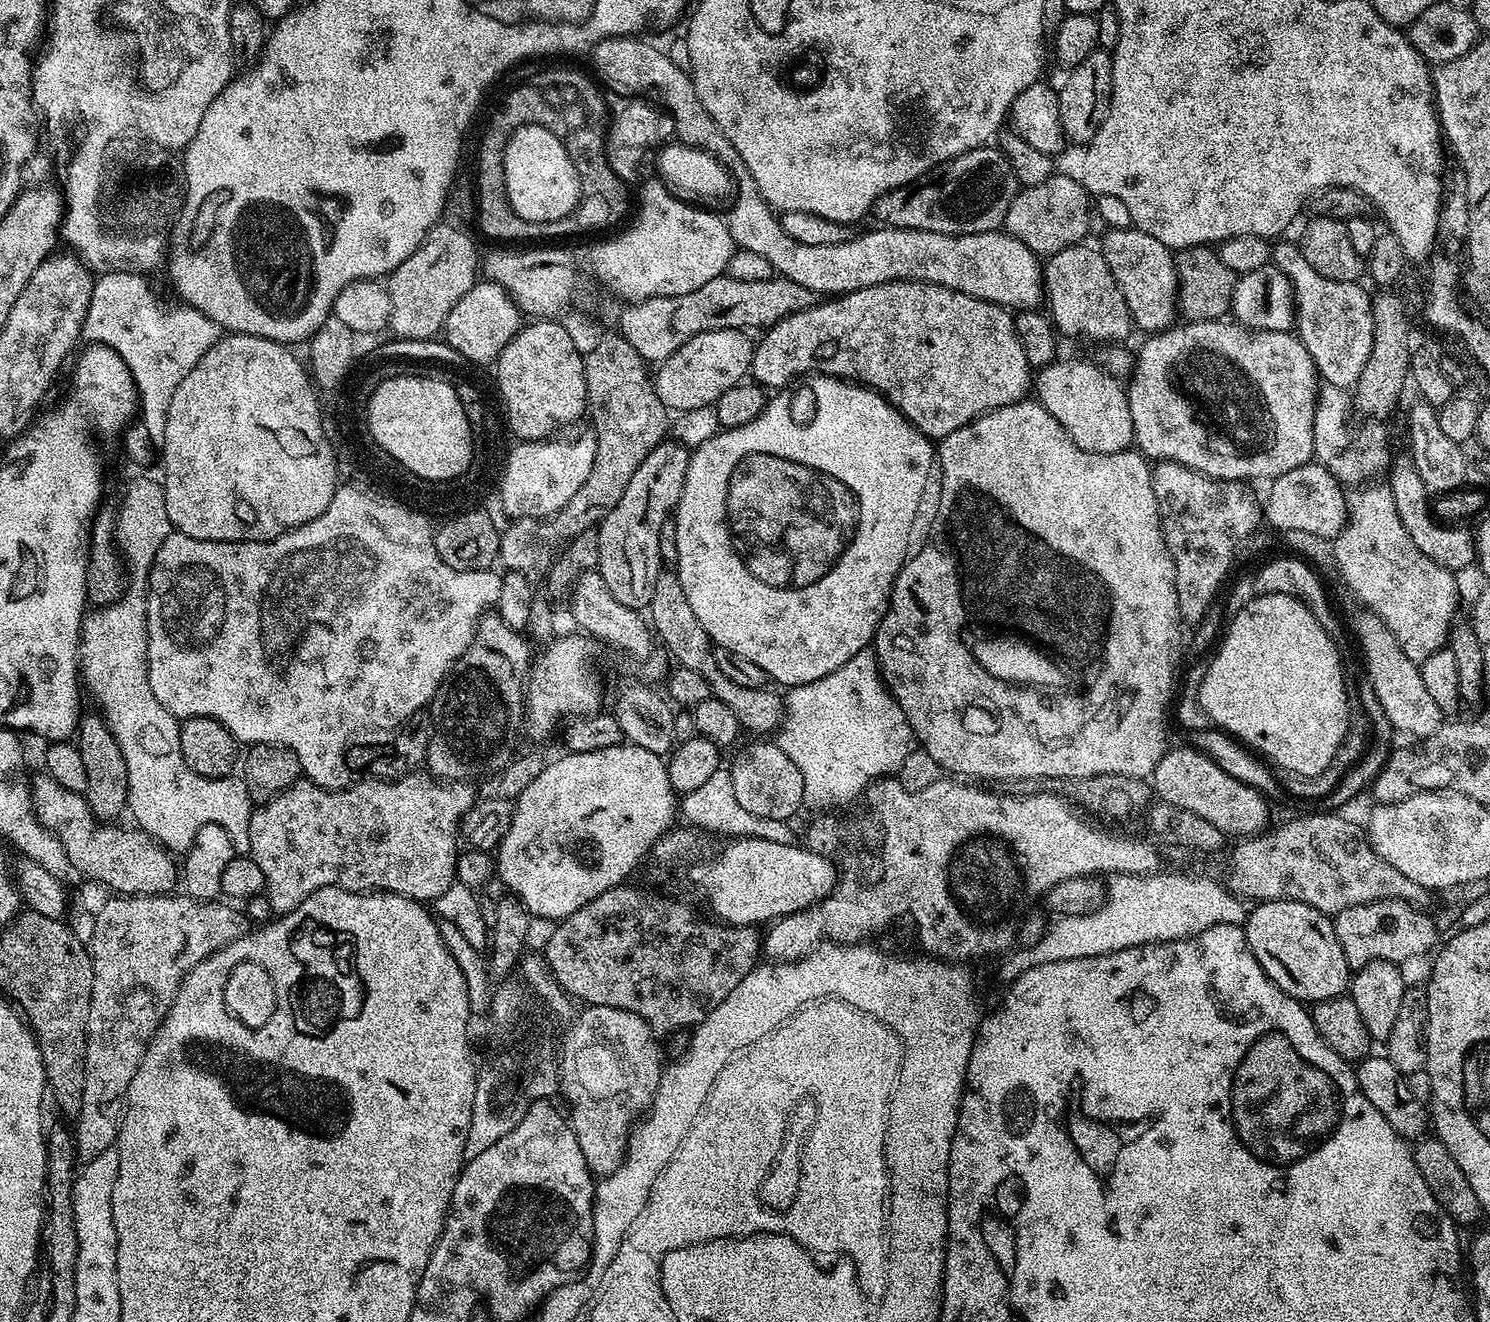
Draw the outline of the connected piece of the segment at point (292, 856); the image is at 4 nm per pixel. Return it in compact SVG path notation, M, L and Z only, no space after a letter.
M427 771L412 772L406 778L401 780L378 780L367 778L359 784L353 782L348 785L343 792L331 792L322 786L318 786L313 780L301 778L296 783L289 786L284 792L279 793L270 801L253 807L252 817L250 818L250 855L252 861L262 870L264 875L264 886L266 897L276 908L281 908L281 913L287 914L296 909L301 902L311 898L314 893L321 890L339 890L342 892L393 892L406 900L415 900L417 902L435 902L446 890L450 890L452 884L457 883L456 879L456 858L461 837L461 820L468 810L478 800L478 794L472 788L473 785L468 782L445 782L436 779L435 776Z

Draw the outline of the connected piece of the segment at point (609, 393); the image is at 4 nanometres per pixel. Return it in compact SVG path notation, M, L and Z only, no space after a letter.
M613 334L612 337L601 339L594 350L583 353L584 373L586 374L586 394L588 395L587 415L592 415L591 431L596 435L596 453L594 454L593 469L590 470L586 482L570 500L562 506L560 512L547 519L536 519L534 517L522 517L513 519L500 534L500 554L498 564L501 569L509 572L522 574L527 580L533 582L543 581L548 575L548 571L554 566L554 557L550 555L552 544L558 546L558 538L564 536L568 541L573 540L584 530L596 528L600 521L618 506L618 498L626 494L626 486L630 486L630 478L634 478L634 470L642 466L642 458L654 450L661 440L665 439L670 432L670 412L665 408L656 393L656 385L650 375L649 365L626 342L623 336Z

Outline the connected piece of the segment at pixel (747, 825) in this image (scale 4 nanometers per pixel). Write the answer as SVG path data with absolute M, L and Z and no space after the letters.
M721 768L714 772L713 777L705 783L698 786L698 789L692 790L690 794L684 796L680 802L680 814L687 825L705 832L714 832L724 834L726 838L747 838L757 837L773 843L782 845L794 845L798 842L796 832L789 821L780 819L762 819L757 815L749 814L738 803L735 797L733 776L729 769Z

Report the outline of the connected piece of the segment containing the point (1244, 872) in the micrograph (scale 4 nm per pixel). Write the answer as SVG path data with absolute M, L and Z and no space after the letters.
M1319 810L1313 816L1296 816L1285 824L1239 841L1228 856L1226 887L1234 896L1248 902L1293 900L1325 914L1335 914L1350 906L1379 900L1404 900L1427 905L1429 889L1410 882L1406 874L1394 870L1368 841L1365 829L1332 810Z

